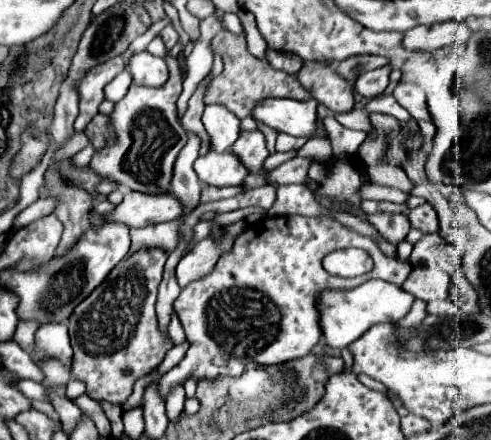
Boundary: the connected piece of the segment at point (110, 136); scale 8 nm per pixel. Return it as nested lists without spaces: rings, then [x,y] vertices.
[[[98,113],[98,115],[92,119],[92,123],[86,125],[84,133],[86,133],[86,137],[90,139],[90,143],[92,143],[92,147],[94,147],[96,151],[102,149],[102,147],[108,145],[108,143],[116,143],[114,129],[110,127],[110,117],[108,117],[108,115],[102,115],[102,113]]]

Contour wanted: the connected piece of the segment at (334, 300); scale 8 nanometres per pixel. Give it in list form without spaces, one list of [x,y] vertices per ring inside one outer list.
[[[370,279],[354,289],[324,289],[318,297],[318,313],[320,313],[320,331],[322,341],[330,347],[344,349],[348,343],[358,339],[368,327],[376,323],[398,323],[408,311],[414,301],[414,295],[406,293],[402,287],[382,281]]]

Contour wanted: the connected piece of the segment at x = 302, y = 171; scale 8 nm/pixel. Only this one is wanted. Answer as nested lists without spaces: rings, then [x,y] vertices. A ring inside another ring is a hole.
[[[294,157],[270,173],[270,179],[276,183],[304,183],[308,179],[308,169],[318,159],[314,157]]]

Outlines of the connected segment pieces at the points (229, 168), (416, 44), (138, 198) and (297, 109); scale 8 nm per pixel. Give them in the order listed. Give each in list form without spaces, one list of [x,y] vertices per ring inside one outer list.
[[[210,151],[206,155],[200,155],[194,163],[194,171],[204,185],[240,185],[244,177],[248,175],[248,169],[232,155],[232,151],[216,153]]]
[[[444,21],[432,27],[416,27],[404,33],[404,47],[408,49],[438,49],[452,43],[466,43],[472,31],[460,21]]]
[[[128,191],[124,195],[124,201],[106,215],[94,215],[94,223],[100,223],[106,219],[120,219],[122,223],[128,223],[130,227],[146,227],[148,223],[162,223],[178,219],[184,213],[184,203],[172,195],[172,193],[138,193]]]
[[[264,99],[256,105],[252,117],[266,123],[274,131],[284,131],[294,137],[314,137],[318,129],[316,107],[316,99]]]

